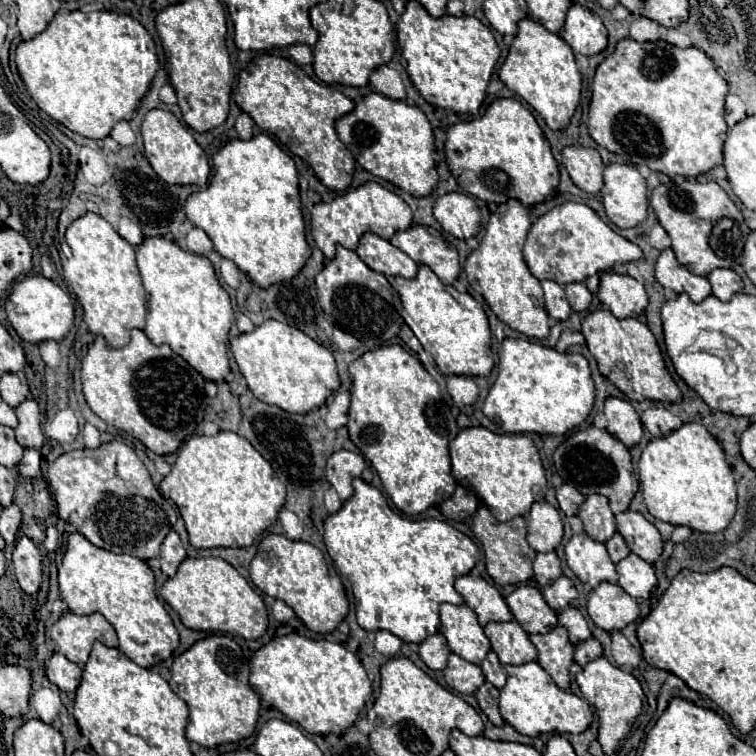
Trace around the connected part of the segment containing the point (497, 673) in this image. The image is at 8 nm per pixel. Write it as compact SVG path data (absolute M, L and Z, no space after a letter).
M489 652L485 656L485 660L481 662L481 670L485 674L485 678L495 686L495 688L503 688L505 686L505 674L503 674L503 666L497 658L495 652Z

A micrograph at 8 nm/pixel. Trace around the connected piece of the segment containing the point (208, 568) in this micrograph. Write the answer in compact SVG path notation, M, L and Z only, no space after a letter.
M185 558L177 574L161 586L161 598L179 614L181 622L193 630L233 634L245 640L255 640L267 630L263 598L223 558Z

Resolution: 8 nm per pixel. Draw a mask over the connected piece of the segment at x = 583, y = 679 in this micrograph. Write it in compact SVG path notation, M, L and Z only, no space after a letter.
M597 658L583 666L583 672L575 676L577 686L581 688L583 696L589 700L589 704L595 706L599 721L597 740L605 754L613 754L617 744L629 734L635 718L641 712L643 706L643 690L637 678L629 672L623 672L621 668L613 666L607 658Z

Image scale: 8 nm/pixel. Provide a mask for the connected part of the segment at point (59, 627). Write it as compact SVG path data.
M65 612L51 626L51 638L59 646L59 652L79 666L87 662L91 646L97 640L109 648L117 648L115 630L99 612L89 616Z

